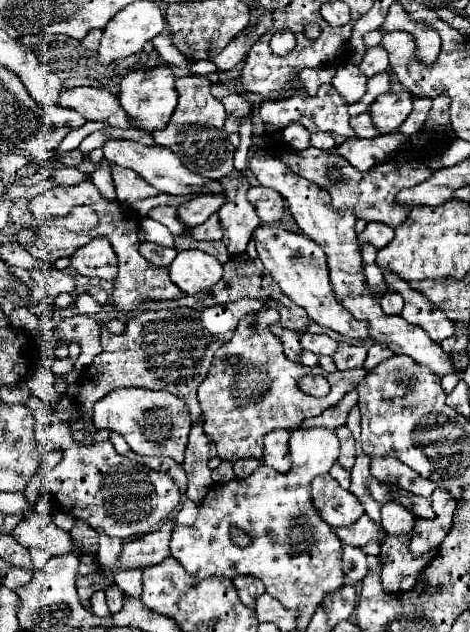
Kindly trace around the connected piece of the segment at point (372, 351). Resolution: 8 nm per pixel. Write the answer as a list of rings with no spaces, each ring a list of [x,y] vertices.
[[[371,345],[369,347],[369,351],[367,351],[367,359],[365,359],[365,369],[367,371],[371,371],[373,367],[377,367],[381,361],[385,361],[385,359],[389,359],[389,357],[393,357],[393,353],[385,347],[385,345]]]

